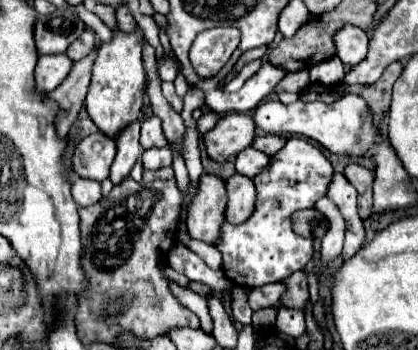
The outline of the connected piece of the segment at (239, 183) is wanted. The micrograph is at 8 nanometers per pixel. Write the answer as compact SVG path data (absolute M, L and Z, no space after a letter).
M232 175L226 181L228 189L228 203L226 203L226 221L232 225L244 223L252 211L254 211L254 199L256 199L256 189L250 177L244 175Z

